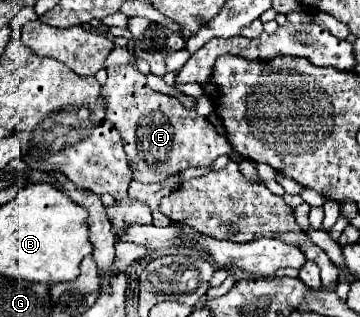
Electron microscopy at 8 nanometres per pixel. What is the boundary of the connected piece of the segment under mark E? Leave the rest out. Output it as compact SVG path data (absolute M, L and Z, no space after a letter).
M130 64L108 66L106 72L108 80L102 86L102 94L108 98L108 120L122 136L134 180L162 182L184 168L210 166L218 156L232 152L228 140L206 118L198 116L196 110L184 108L178 98L154 92L146 84L146 76Z

